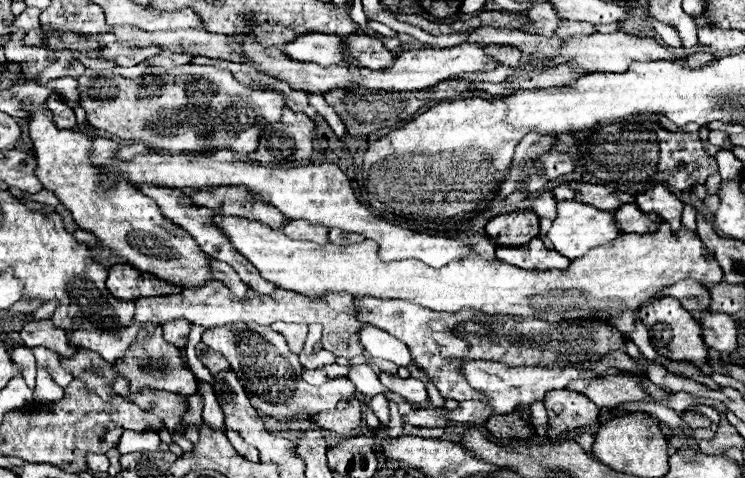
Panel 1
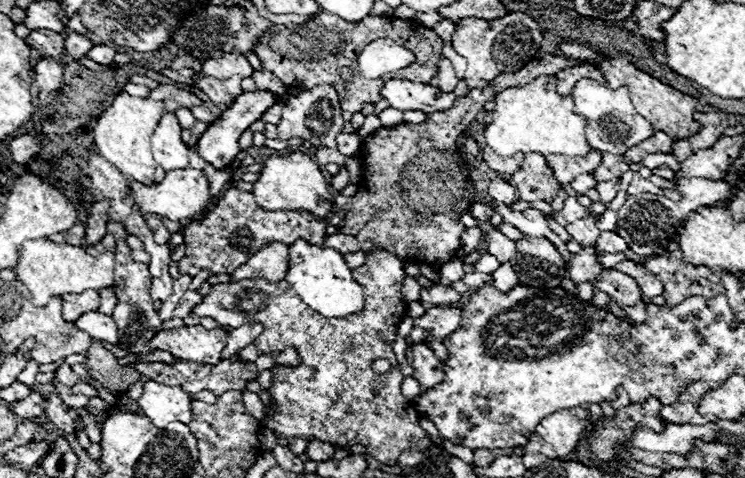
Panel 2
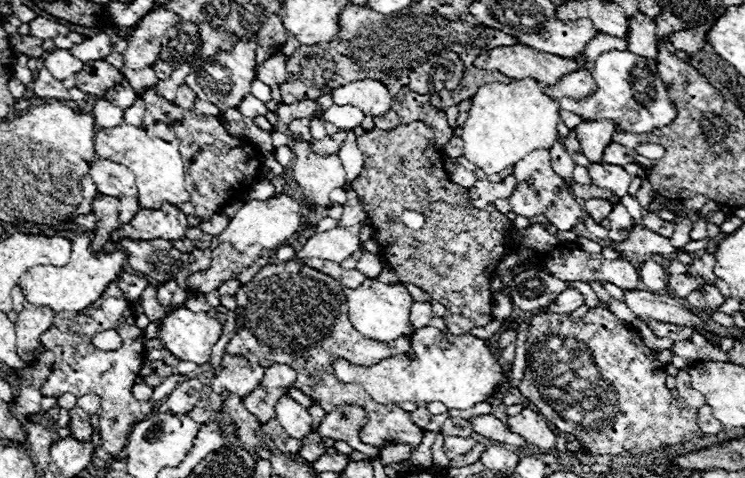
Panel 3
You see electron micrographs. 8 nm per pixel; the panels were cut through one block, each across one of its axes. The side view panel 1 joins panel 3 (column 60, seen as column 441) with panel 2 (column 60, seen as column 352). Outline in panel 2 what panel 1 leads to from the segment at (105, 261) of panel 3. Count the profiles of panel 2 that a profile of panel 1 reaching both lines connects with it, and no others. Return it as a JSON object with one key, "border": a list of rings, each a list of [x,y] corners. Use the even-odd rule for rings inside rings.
{"border":[[[46,238],[28,240],[20,250],[20,262],[14,270],[18,280],[28,288],[34,306],[46,306],[52,296],[60,294],[82,294],[84,290],[108,288],[114,282],[114,252],[106,250],[104,254],[90,256],[82,246],[72,244],[54,244]]]}

